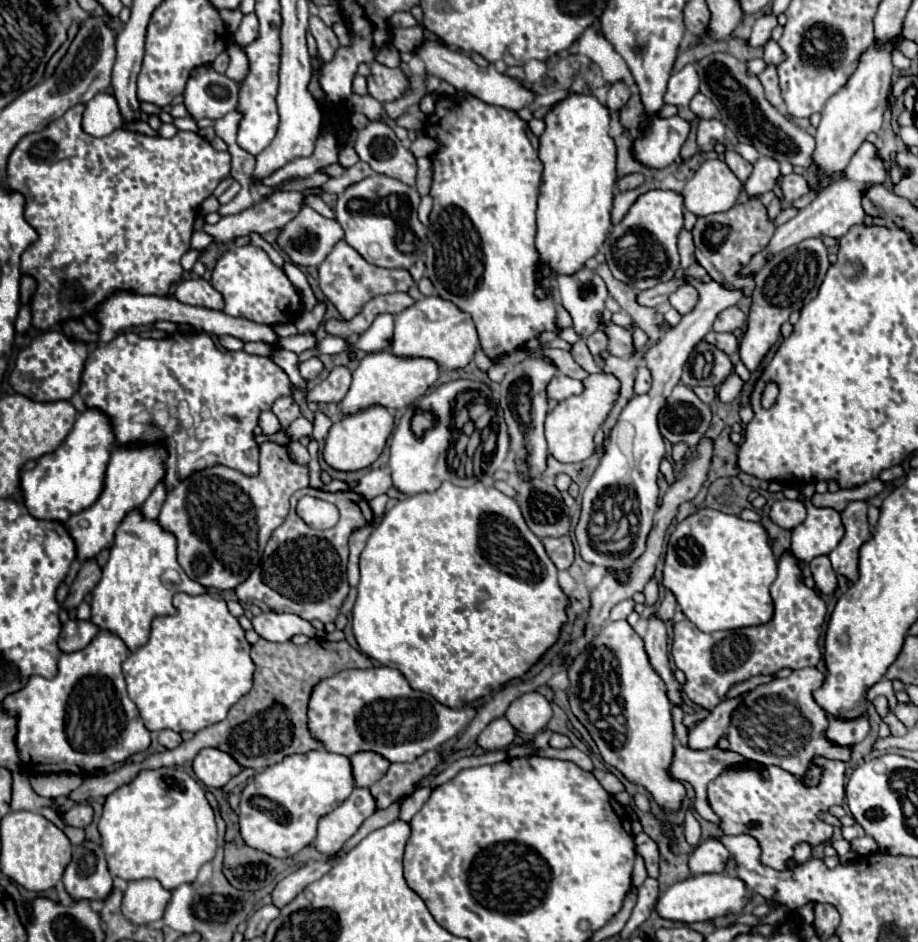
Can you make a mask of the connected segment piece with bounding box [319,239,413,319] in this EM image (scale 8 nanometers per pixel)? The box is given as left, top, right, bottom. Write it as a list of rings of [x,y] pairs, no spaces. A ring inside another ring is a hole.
[[[341,239],[327,255],[327,259],[319,265],[319,287],[343,319],[353,319],[353,315],[357,315],[357,311],[361,311],[361,307],[365,307],[369,299],[375,299],[377,295],[389,295],[395,291],[407,291],[411,285],[413,279],[409,271],[369,265],[345,239]]]

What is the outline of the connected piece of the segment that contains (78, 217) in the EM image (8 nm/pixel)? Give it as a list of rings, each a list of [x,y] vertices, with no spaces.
[[[73,105],[61,119],[49,123],[49,127],[45,127],[43,131],[25,135],[11,151],[7,169],[5,169],[5,189],[17,191],[27,199],[25,201],[25,219],[39,233],[39,239],[33,245],[29,245],[23,253],[23,275],[29,275],[37,281],[37,289],[31,299],[31,325],[39,331],[49,331],[67,321],[81,321],[83,315],[95,317],[93,311],[97,311],[97,307],[101,307],[101,303],[105,303],[105,299],[109,299],[109,295],[115,295],[117,291],[139,293],[139,295],[169,295],[173,281],[181,281],[181,277],[183,277],[181,257],[191,249],[191,233],[193,233],[191,227],[193,227],[195,215],[199,211],[199,205],[203,203],[203,199],[207,199],[213,193],[213,189],[217,187],[217,183],[221,179],[231,175],[229,151],[213,149],[209,145],[209,141],[197,133],[179,131],[175,137],[163,139],[163,137],[147,137],[147,135],[135,133],[135,131],[127,131],[127,129],[117,129],[115,133],[97,139],[97,137],[87,135],[81,129],[83,109],[85,109],[85,105]]]

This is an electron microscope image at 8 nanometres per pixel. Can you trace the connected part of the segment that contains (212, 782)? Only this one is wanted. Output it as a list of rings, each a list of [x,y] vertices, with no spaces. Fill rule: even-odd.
[[[201,749],[193,761],[193,771],[207,787],[223,787],[231,777],[239,775],[243,767],[225,751]]]

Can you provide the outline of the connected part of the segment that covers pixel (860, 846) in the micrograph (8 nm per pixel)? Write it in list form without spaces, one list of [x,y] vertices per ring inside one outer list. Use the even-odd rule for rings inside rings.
[[[865,835],[865,837],[861,837],[861,839],[853,839],[851,845],[853,845],[861,855],[871,855],[873,851],[879,849],[879,847],[877,847],[877,841],[875,841],[873,837],[869,837],[869,835]]]

